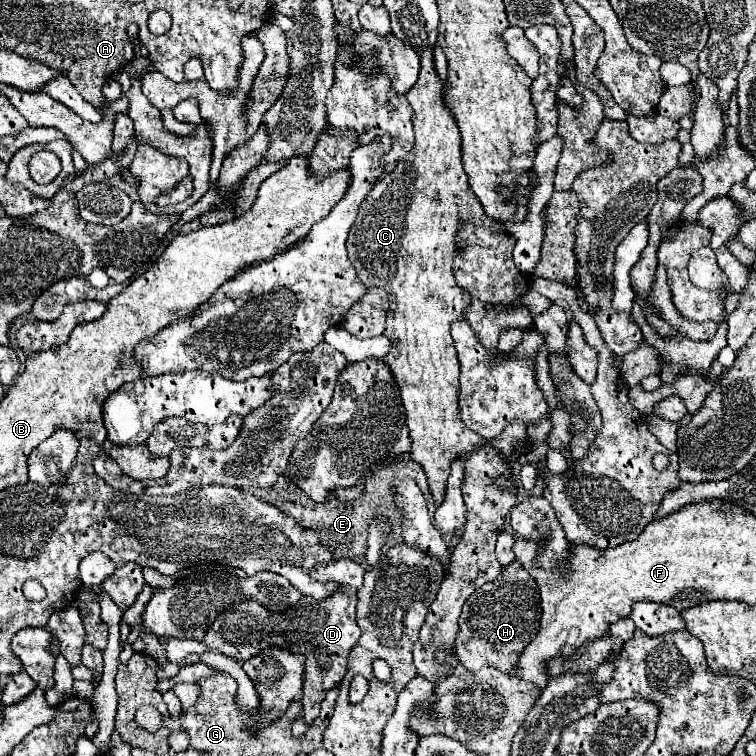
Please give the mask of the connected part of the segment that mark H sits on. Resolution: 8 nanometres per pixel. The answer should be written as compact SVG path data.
M515 560L511 566L503 568L495 580L477 588L463 604L455 646L459 662L471 672L485 666L493 666L501 672L513 672L519 652L523 652L537 634L539 618L539 586Z

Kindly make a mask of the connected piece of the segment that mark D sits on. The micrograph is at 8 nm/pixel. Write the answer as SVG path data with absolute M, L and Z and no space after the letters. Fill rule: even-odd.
M339 586L331 598L325 600L301 600L299 604L283 610L271 612L257 602L239 602L229 606L219 614L213 626L207 630L203 644L239 662L261 654L263 648L275 646L289 650L293 654L305 656L305 676L303 676L303 720L309 724L319 716L325 692L341 682L347 670L347 654L359 640L361 632L355 622L355 590Z

